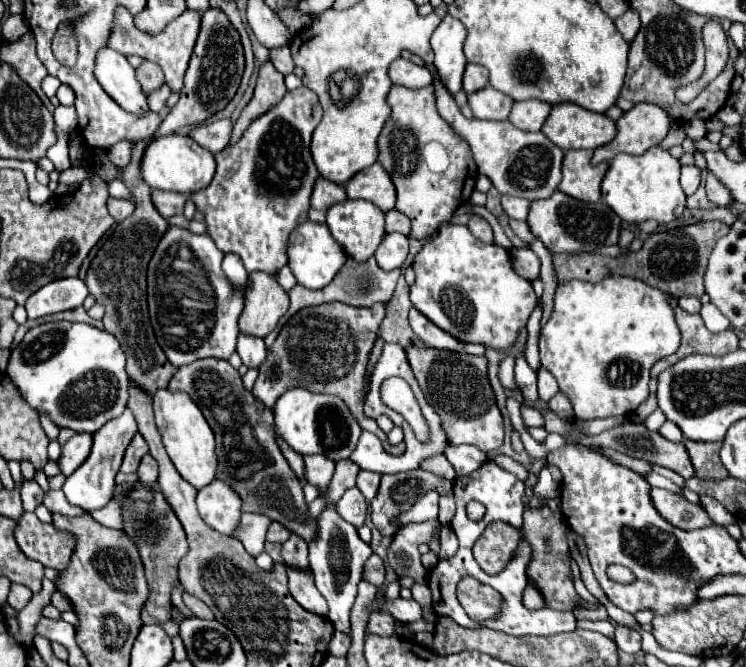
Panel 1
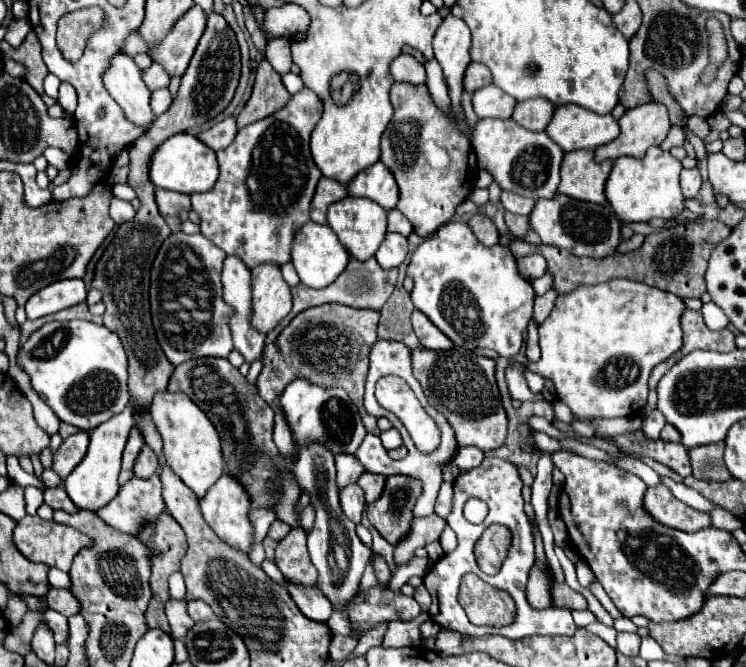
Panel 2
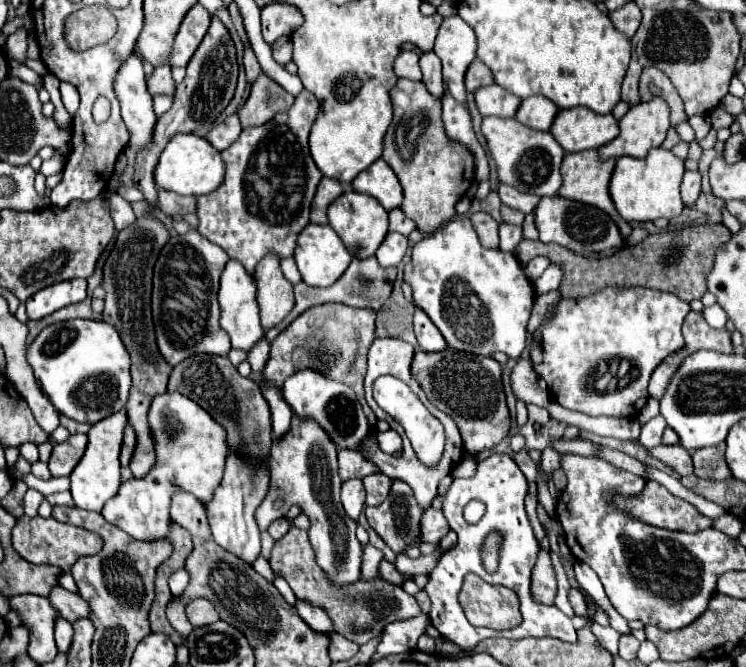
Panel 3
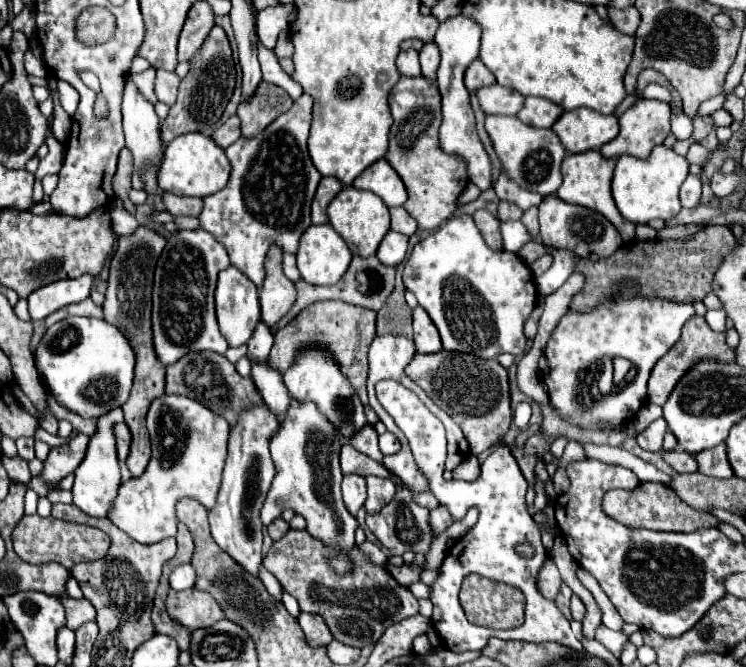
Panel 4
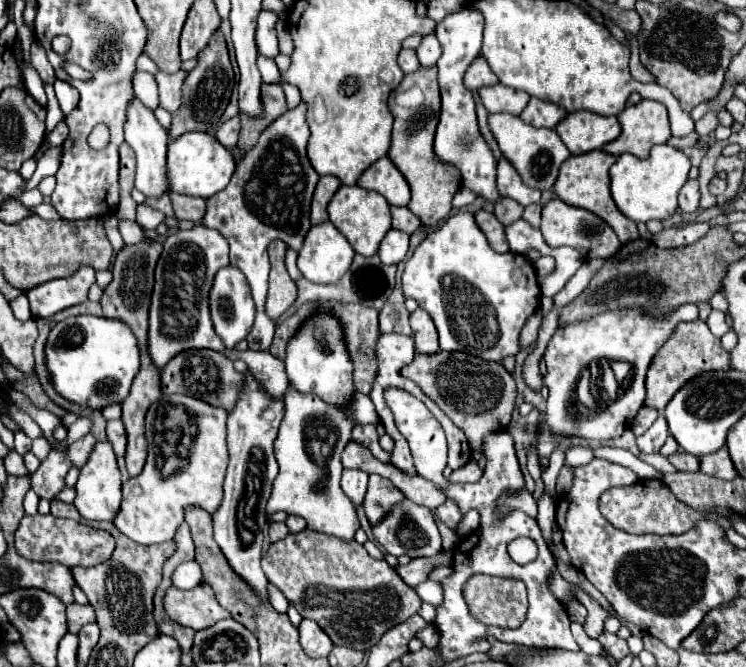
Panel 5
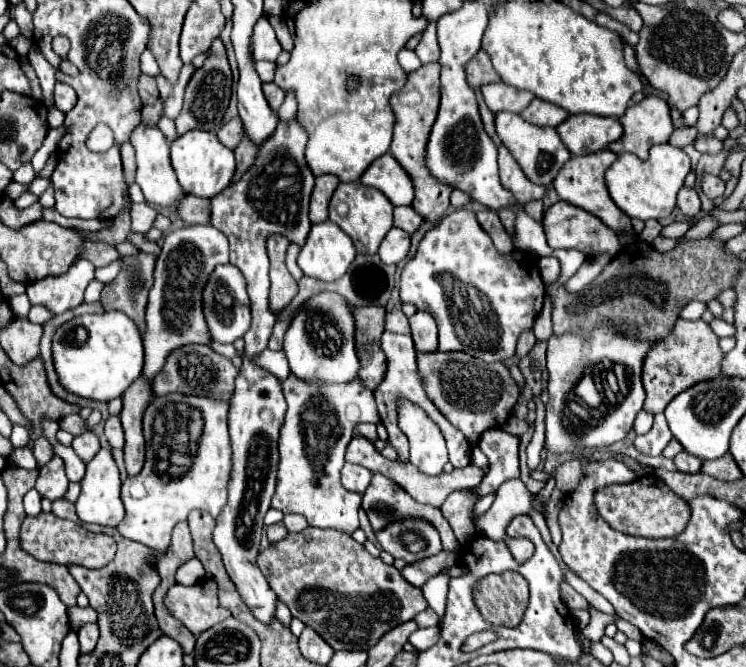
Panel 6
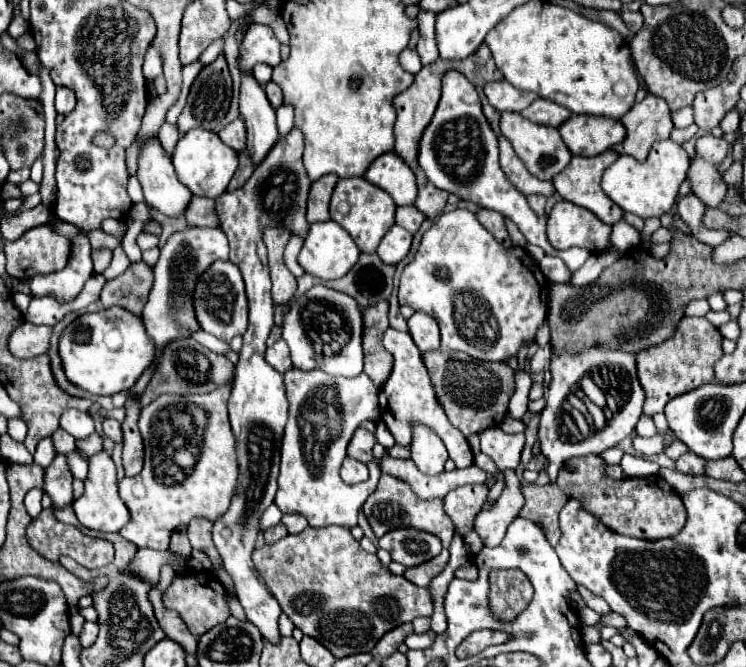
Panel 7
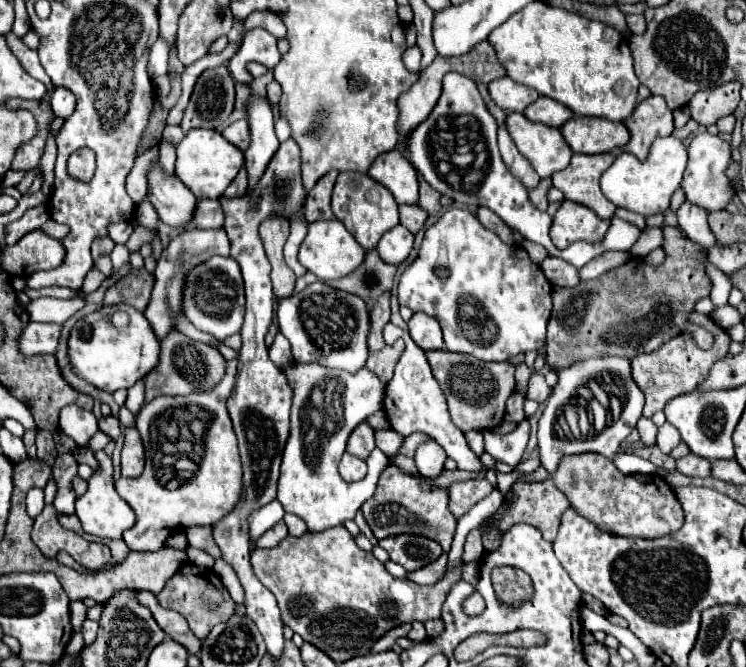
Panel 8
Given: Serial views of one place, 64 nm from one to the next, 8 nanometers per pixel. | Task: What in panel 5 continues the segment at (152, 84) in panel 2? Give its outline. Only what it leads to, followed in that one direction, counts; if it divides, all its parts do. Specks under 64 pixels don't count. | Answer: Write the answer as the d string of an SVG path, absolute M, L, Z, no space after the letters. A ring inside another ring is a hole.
M158 72L156 82L158 82L158 92L160 92L160 106L164 106L168 112L174 112L180 106L180 88L186 78L186 72L176 72L176 74L166 74Z

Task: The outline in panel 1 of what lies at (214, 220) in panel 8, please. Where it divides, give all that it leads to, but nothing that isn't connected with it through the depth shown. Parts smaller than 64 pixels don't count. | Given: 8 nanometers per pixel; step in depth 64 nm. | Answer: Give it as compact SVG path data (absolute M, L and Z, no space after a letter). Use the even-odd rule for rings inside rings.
M154 190L154 192L152 192L152 202L154 202L156 210L160 212L160 216L168 220L170 216L182 214L186 196L184 196L184 194L178 194L178 192L162 192L162 190Z

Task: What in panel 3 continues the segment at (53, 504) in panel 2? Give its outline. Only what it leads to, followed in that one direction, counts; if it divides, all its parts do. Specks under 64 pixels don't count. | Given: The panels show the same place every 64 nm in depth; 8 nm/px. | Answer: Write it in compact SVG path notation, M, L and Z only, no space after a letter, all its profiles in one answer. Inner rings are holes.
M60 492L60 494L50 494L48 498L46 498L52 506L74 506L74 502L72 502L72 496L70 496L70 492Z

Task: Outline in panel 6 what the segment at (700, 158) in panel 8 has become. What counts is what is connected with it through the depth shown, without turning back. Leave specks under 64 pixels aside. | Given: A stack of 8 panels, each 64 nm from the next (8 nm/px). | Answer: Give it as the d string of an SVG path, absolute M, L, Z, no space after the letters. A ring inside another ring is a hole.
M704 135L695 140L694 147L701 153L717 154L722 151L723 142L713 135ZM706 174L706 176L704 176L704 184L702 184L702 188L704 188L706 196L712 198L712 200L716 200L718 196L724 194L724 182L722 182L718 176L710 176L710 174Z

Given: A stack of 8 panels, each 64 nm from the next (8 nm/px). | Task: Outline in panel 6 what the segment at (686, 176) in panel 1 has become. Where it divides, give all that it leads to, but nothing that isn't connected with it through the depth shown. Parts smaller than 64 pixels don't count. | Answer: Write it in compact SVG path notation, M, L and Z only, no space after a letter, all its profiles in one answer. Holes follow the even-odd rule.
M680 188L678 192L678 208L686 216L696 216L701 210L701 201L698 192L694 188Z

